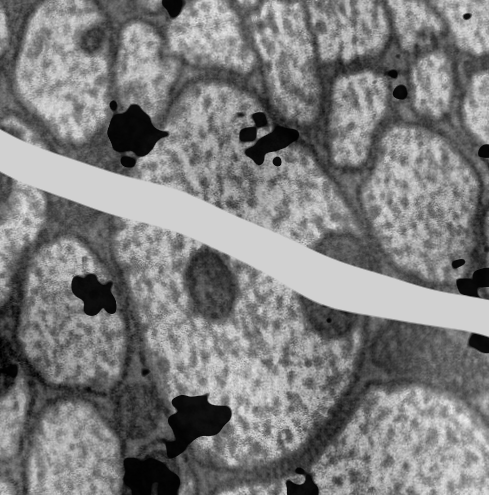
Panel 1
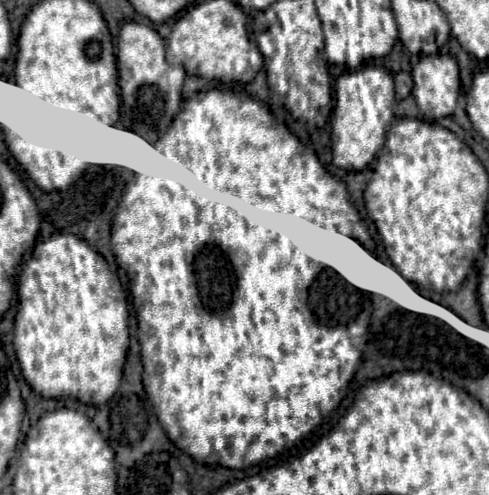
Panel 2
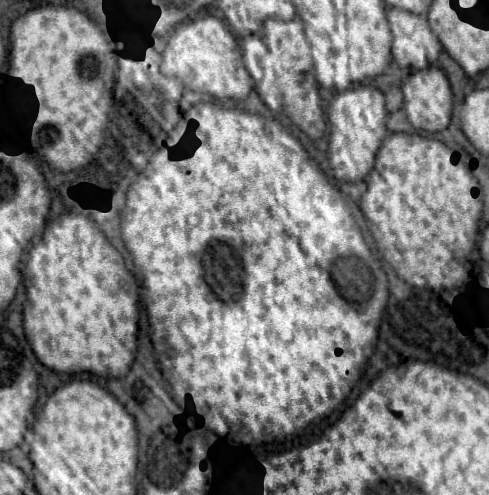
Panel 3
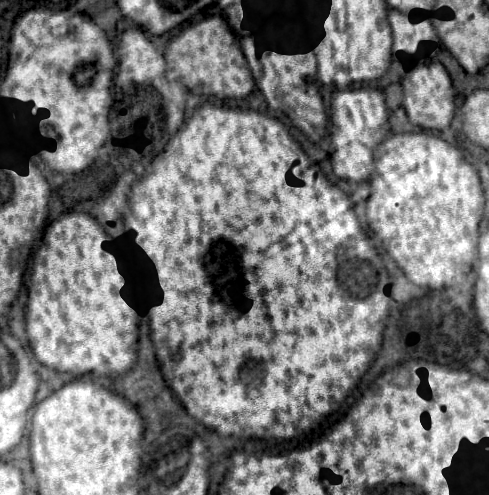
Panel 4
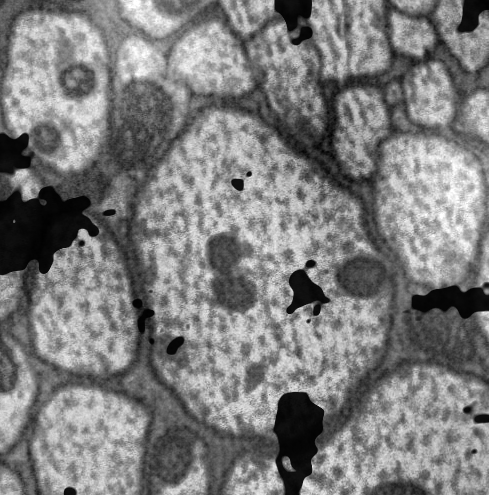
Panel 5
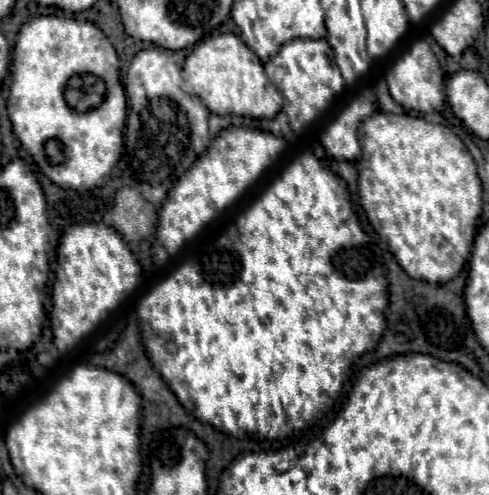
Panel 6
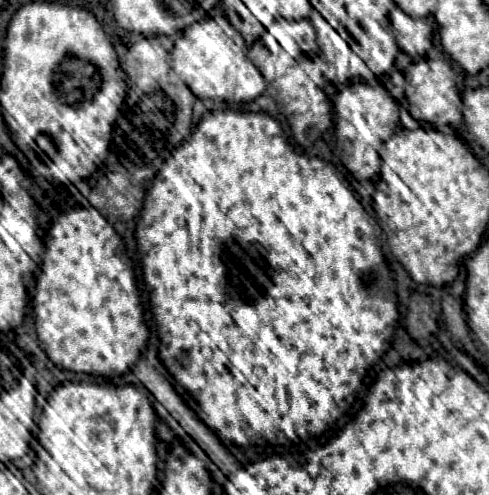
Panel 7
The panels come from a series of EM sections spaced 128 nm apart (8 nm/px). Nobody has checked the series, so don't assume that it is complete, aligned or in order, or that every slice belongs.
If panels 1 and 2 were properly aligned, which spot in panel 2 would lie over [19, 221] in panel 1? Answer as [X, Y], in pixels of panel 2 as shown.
[13, 226]

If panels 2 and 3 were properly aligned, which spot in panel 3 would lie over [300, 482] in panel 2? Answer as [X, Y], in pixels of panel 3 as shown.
[308, 467]

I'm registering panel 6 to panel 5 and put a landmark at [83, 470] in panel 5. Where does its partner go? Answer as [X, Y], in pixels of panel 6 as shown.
[60, 446]

